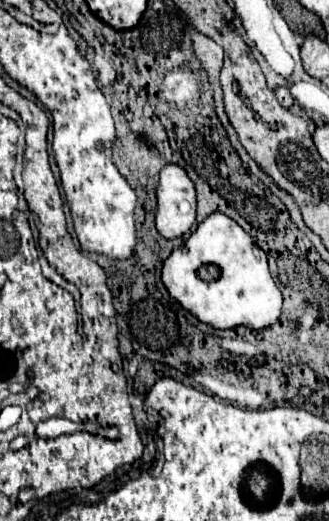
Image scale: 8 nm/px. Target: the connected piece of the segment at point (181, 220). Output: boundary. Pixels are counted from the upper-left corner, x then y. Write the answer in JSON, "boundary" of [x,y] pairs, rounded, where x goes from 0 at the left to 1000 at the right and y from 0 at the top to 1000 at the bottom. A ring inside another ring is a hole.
{"boundary":[[[505,317],[486,328],[474,440],[492,455],[529,459],[578,443],[596,424],[596,363],[547,317]]]}

